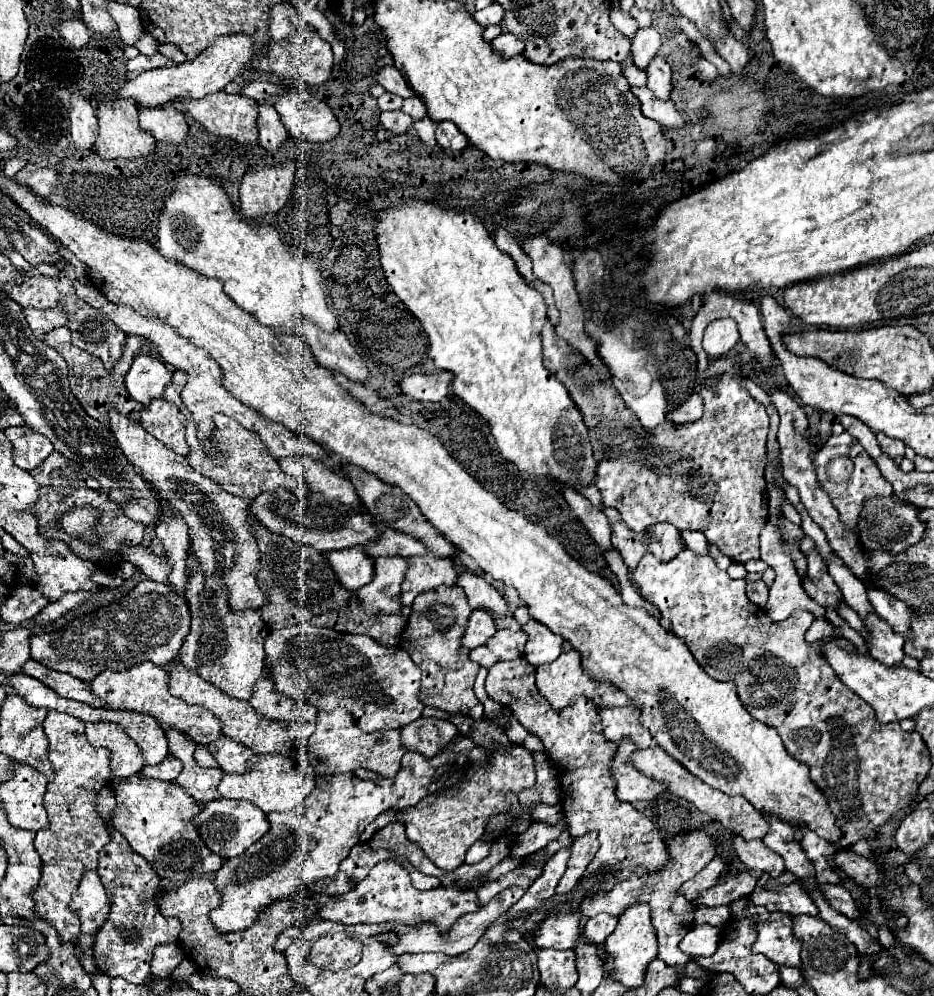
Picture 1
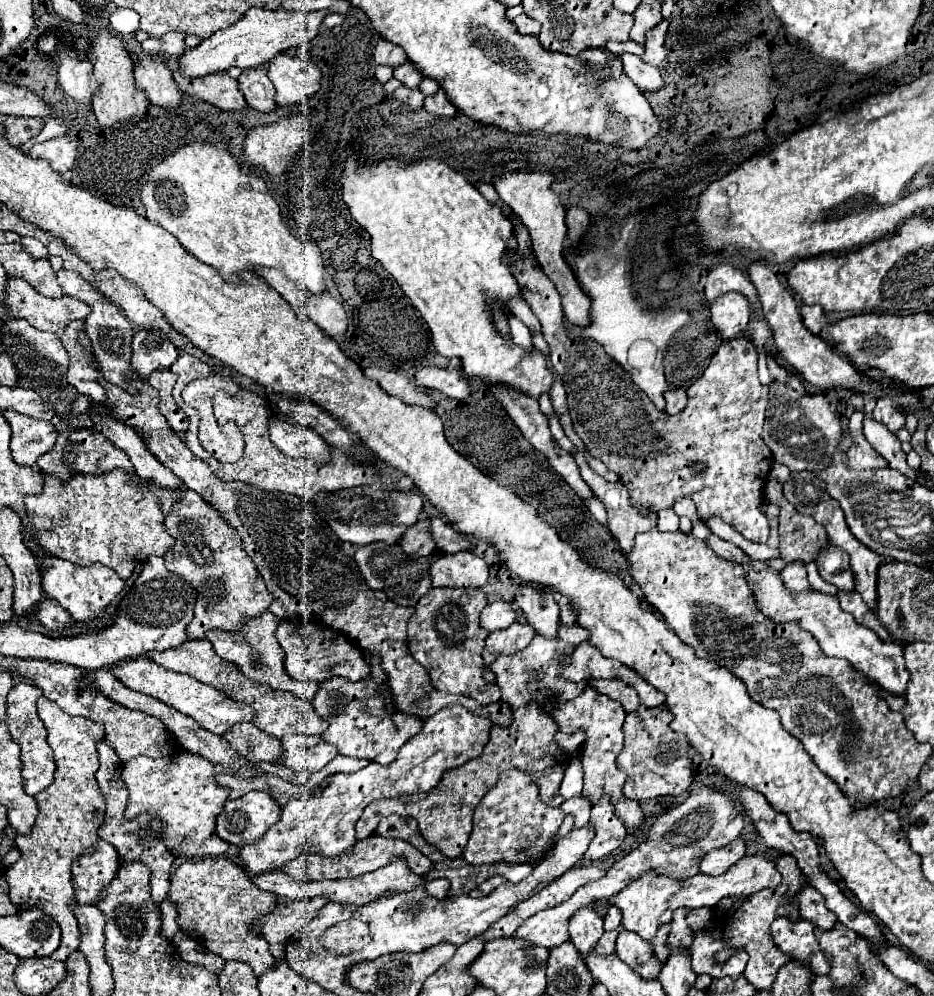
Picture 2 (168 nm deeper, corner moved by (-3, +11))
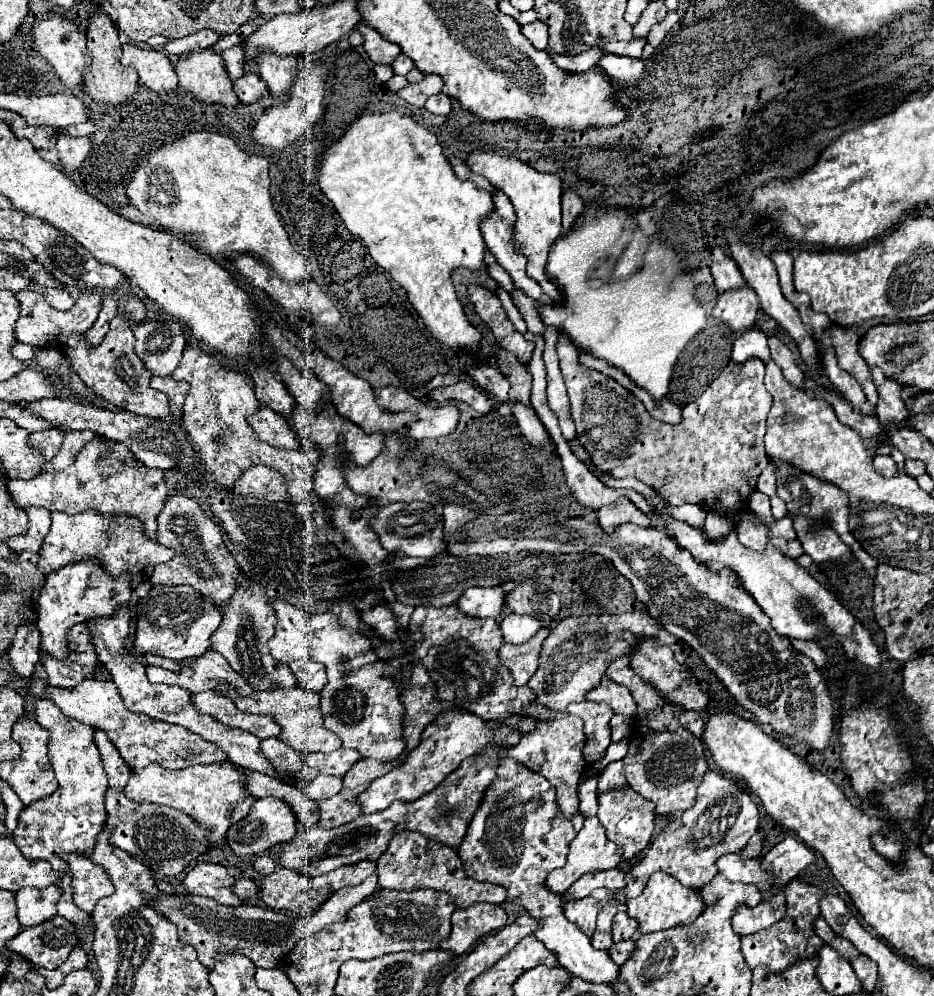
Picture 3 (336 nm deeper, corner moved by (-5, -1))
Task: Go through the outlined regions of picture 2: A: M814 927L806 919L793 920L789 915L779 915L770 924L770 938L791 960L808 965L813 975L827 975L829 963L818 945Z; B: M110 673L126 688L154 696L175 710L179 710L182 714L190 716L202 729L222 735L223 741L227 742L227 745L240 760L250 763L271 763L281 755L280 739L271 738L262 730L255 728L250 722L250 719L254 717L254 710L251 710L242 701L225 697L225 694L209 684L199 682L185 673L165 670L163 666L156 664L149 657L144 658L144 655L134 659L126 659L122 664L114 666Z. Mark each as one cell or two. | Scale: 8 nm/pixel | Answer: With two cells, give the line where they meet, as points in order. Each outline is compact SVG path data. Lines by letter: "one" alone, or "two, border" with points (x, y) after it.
A: one
B: two, border (249, 722), (245, 721), (234, 724), (221, 734)

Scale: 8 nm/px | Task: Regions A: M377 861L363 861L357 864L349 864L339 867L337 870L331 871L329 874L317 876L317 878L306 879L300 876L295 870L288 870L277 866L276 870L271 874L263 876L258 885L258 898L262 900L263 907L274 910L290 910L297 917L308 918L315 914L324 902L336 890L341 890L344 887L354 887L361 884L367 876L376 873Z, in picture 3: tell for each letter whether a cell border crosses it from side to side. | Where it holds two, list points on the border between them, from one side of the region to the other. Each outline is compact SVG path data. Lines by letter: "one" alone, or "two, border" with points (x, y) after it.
A: one

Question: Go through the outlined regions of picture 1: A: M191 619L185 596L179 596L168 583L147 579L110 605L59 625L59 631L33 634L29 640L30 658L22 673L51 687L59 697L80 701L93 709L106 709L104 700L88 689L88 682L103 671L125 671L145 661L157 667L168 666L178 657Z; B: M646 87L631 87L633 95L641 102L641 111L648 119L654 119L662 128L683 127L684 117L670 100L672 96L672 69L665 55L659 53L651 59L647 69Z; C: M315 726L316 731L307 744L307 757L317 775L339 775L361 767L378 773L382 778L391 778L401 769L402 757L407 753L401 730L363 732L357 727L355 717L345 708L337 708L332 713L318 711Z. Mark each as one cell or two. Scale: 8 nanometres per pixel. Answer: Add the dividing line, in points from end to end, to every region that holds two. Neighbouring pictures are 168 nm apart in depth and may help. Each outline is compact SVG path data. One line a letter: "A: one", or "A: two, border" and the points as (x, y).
A: two, border (29, 658), (37, 660), (48, 668), (69, 672), (73, 676), (87, 682)
B: two, border (646, 85), (658, 98), (669, 100)
C: one

